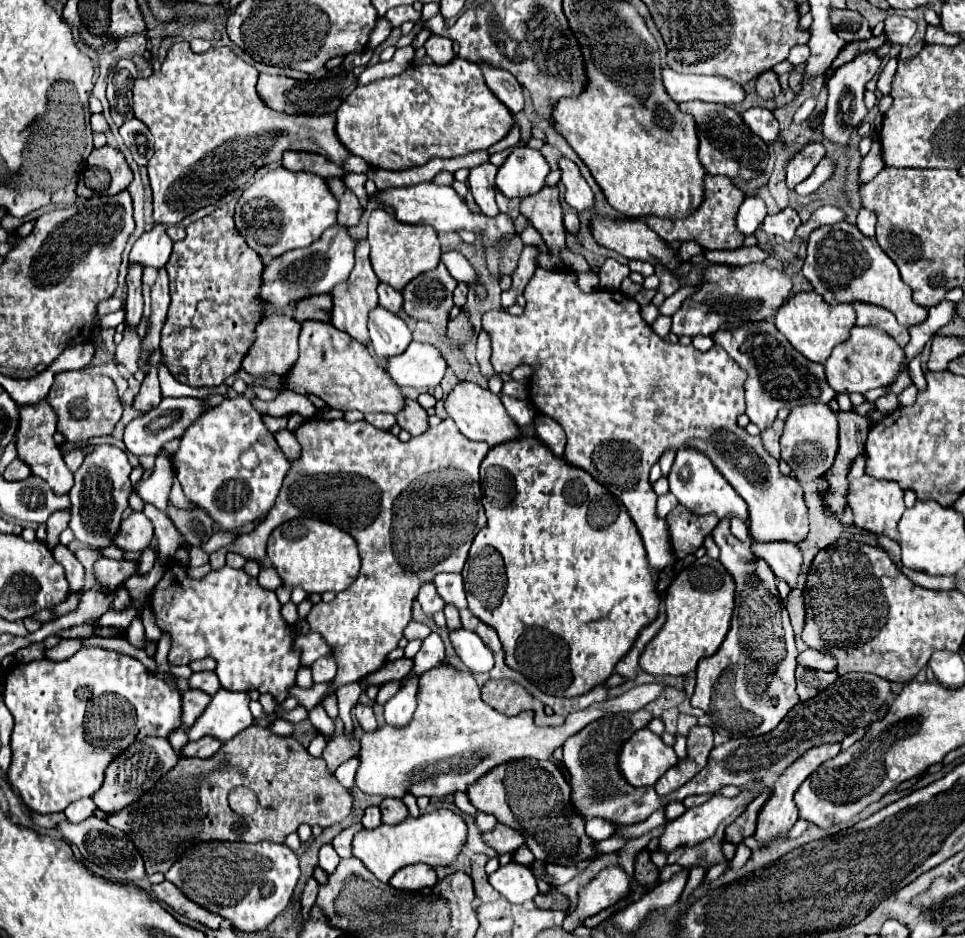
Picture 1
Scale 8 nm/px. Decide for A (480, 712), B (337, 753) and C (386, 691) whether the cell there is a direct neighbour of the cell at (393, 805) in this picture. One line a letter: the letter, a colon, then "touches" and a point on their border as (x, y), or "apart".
A: touches (393, 796)
B: apart
C: apart

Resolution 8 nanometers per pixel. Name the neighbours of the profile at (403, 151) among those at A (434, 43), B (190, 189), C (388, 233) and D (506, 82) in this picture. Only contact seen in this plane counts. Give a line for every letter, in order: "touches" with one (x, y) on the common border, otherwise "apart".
A: touches (441, 65)
B: touches (339, 138)
C: apart
D: touches (492, 91)

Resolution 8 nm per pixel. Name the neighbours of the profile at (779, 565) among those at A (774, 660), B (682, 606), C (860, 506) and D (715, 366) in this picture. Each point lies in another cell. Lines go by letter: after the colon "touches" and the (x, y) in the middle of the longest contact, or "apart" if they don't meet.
A: touches (763, 559)
B: apart
C: apart
D: touches (772, 540)

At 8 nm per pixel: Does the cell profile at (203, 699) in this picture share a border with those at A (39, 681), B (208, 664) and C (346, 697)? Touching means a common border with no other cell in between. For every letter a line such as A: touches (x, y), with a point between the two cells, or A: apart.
A: touches (181, 710)
B: apart
C: apart

